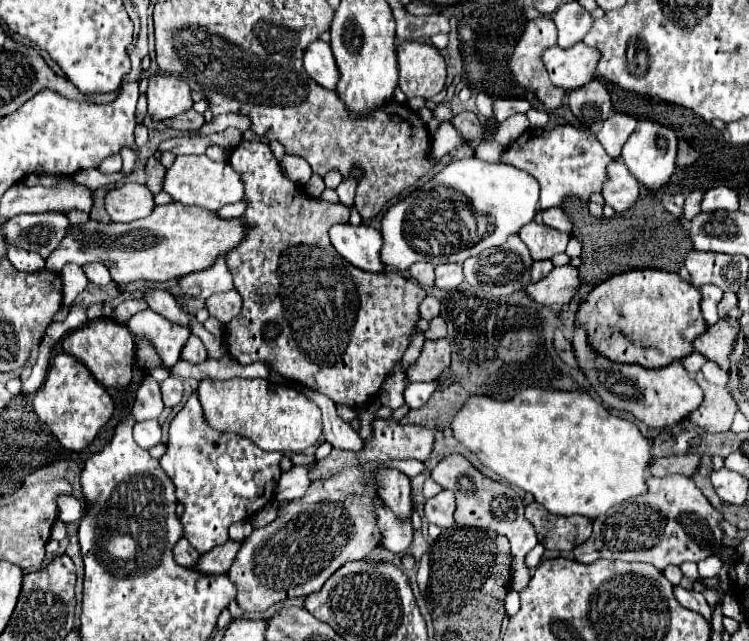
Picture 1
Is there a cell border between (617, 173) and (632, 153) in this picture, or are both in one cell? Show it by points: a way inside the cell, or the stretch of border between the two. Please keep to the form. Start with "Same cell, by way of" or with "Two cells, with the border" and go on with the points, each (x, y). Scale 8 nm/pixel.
Two cells, with the border (620, 158), (631, 172), (631, 175), (639, 181), (640, 186), (644, 189)

